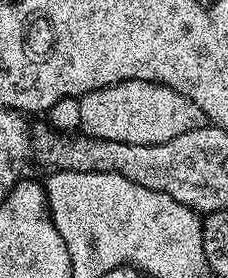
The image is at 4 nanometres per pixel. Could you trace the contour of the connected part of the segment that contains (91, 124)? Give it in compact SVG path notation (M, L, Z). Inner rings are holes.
M127 79L81 95L79 130L106 141L126 141L130 145L158 145L182 137L194 129L209 126L208 118L182 93L160 83Z

